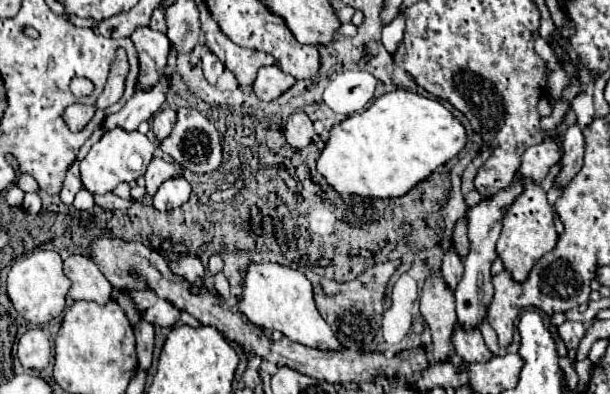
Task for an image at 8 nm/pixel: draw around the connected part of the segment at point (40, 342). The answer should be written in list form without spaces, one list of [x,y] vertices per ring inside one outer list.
[[[31,328],[19,338],[17,358],[29,370],[43,370],[49,364],[51,342],[41,328]]]

